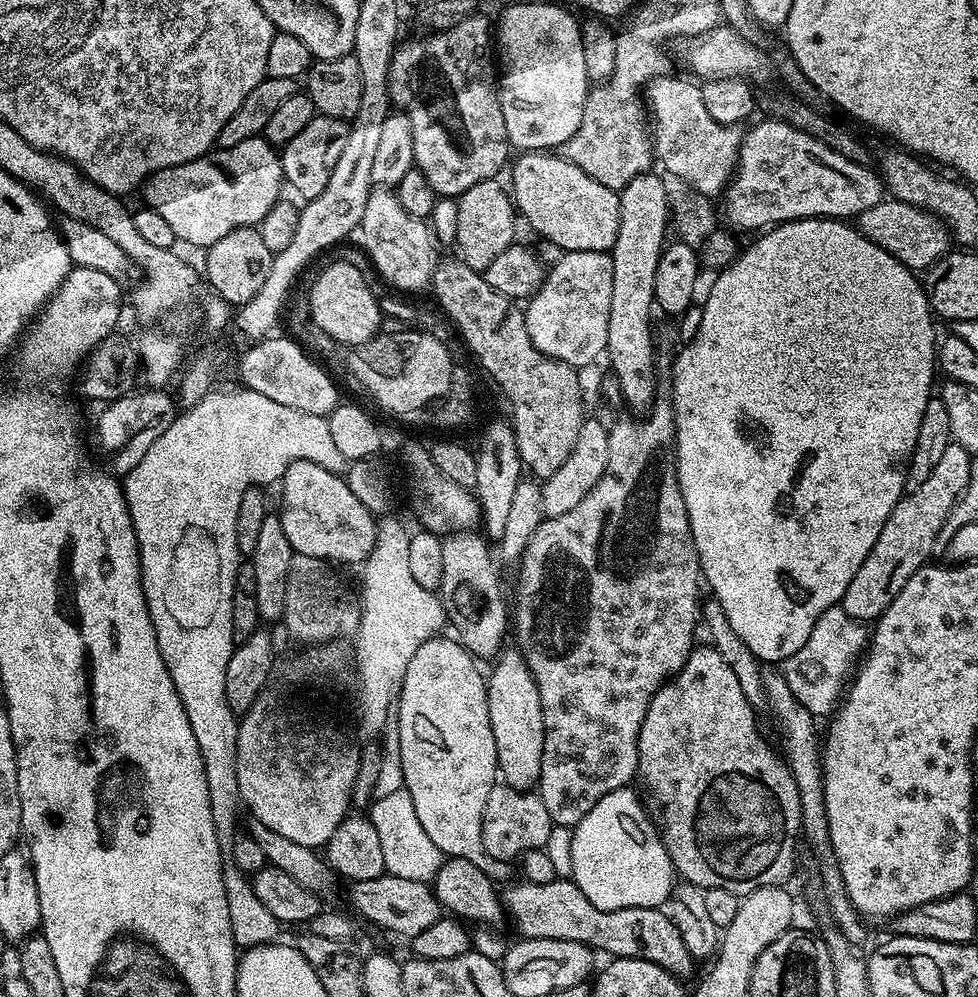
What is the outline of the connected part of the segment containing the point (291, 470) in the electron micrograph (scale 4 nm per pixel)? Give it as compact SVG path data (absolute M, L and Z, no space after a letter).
M299 460L284 471L279 488L278 515L282 530L286 530L286 538L290 538L293 552L310 554L310 558L335 562L337 565L363 565L364 559L376 545L378 520L370 510L366 510L366 506L362 506L362 502L358 502L358 498L354 498L354 490L350 490L343 475L314 462Z

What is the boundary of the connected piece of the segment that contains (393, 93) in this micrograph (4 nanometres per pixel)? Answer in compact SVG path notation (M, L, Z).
M473 12L446 30L433 31L422 37L395 49L389 78L391 103L410 122L415 167L424 173L439 197L456 198L475 183L497 177L497 172L510 158L511 144L497 86L492 22L480 12Z

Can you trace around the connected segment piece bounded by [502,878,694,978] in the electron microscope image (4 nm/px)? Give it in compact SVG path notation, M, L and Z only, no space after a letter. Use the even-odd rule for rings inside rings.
M557 878L546 885L532 884L521 882L522 884L512 884L508 889L503 889L502 899L507 915L510 920L516 923L516 928L520 931L521 937L529 940L569 940L570 942L582 942L593 950L601 948L607 955L612 958L625 956L626 958L638 958L646 962L654 962L671 972L677 978L685 978L692 972L694 959L690 950L686 948L686 943L682 940L682 934L679 933L678 926L672 921L671 915L667 911L659 908L627 908L626 910L610 910L603 912L598 910L578 890L578 886L573 884L571 879Z

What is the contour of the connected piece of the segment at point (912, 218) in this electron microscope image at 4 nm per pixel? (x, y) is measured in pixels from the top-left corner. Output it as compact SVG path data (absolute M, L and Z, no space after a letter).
M885 198L878 202L878 206L870 206L870 210L862 210L862 214L858 217L858 227L865 238L874 242L874 246L882 246L882 250L894 254L894 258L898 258L902 266L912 269L917 274L931 268L934 262L938 262L950 250L950 233L943 220L932 212L915 208L901 200Z

